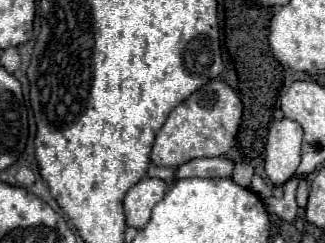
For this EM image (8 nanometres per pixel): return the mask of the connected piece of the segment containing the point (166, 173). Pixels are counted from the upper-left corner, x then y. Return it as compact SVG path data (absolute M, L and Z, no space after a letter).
M150 167L146 175L156 177L156 179L164 179L166 183L170 183L174 179L174 171L176 169L172 169L172 167Z

